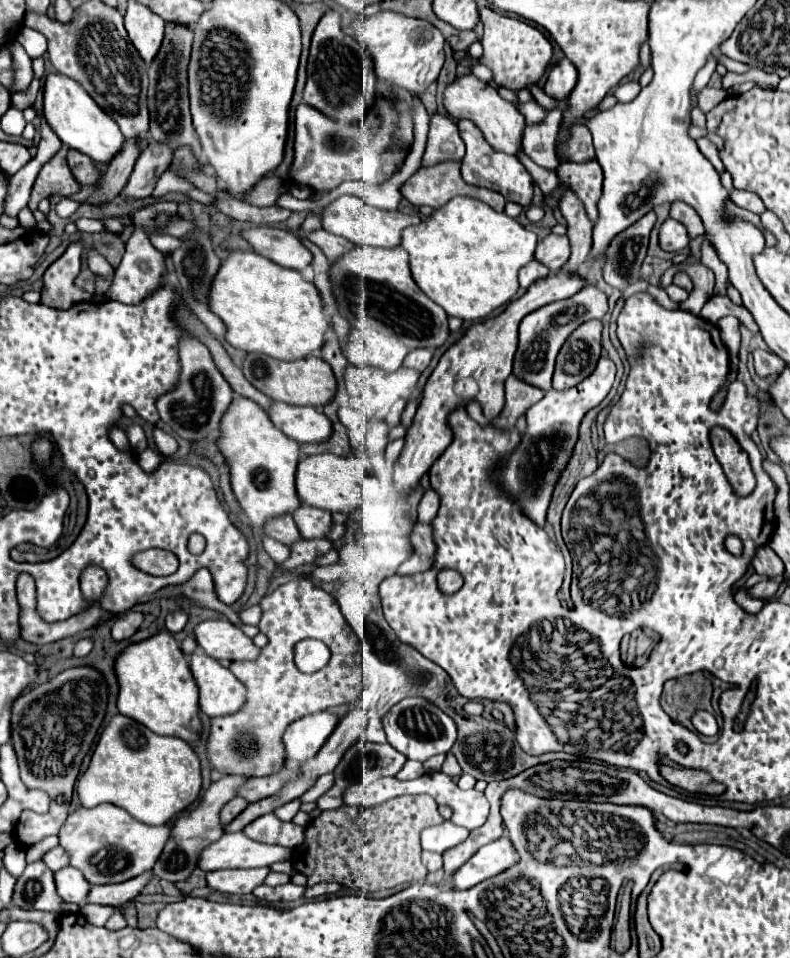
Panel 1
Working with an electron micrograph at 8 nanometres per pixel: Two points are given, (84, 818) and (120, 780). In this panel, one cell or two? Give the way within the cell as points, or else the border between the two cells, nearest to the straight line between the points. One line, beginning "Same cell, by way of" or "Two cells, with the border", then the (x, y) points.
Two cells, with the border (80, 806), (93, 808), (101, 803), (112, 803), (121, 807), (121, 809), (125, 809), (135, 819), (147, 823), (147, 825), (169, 825)

